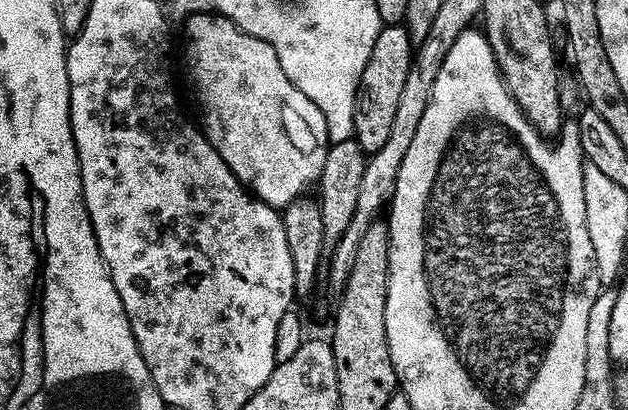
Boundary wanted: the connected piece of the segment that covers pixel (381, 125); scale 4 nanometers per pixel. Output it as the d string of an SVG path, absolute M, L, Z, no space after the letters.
M399 24L384 25L379 38L375 38L375 46L371 46L371 58L367 58L367 66L363 66L363 74L359 78L353 123L353 139L366 154L379 150L379 146L383 146L391 135L395 110L399 107L409 67L413 65L414 51L415 45L409 31Z

